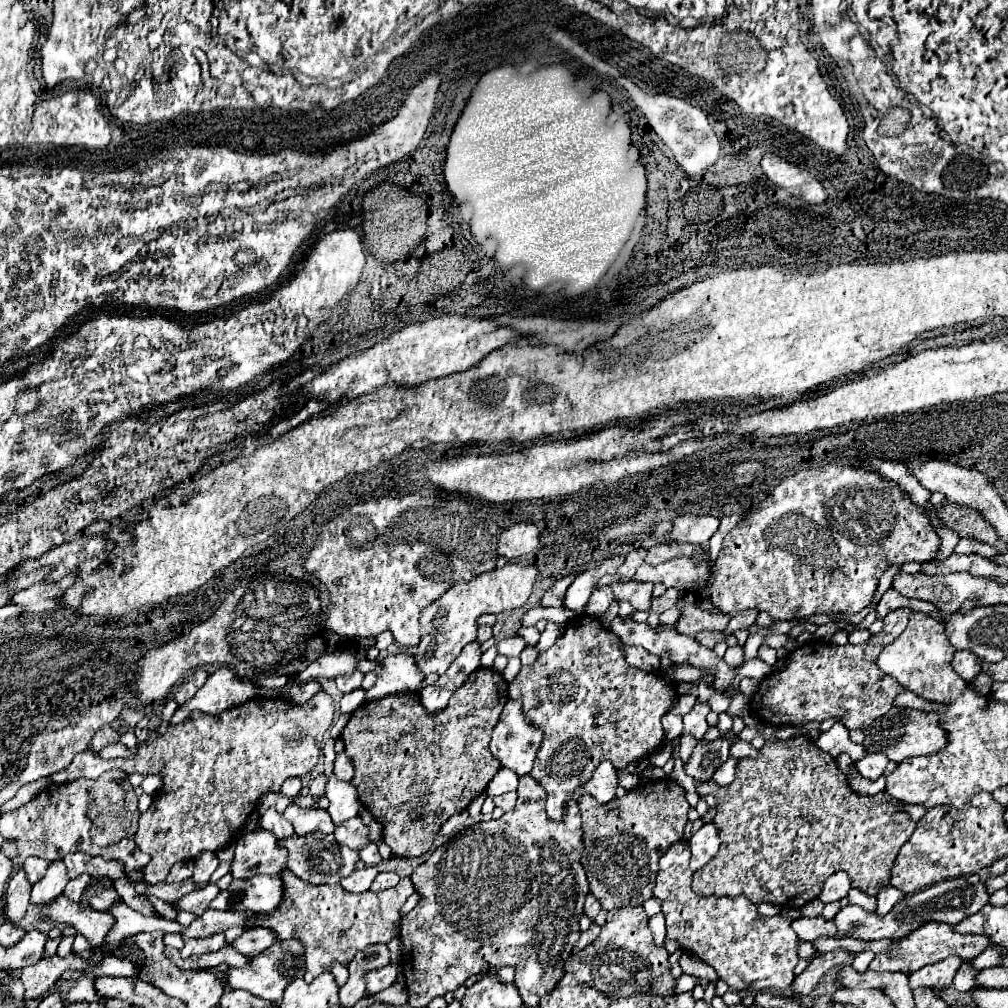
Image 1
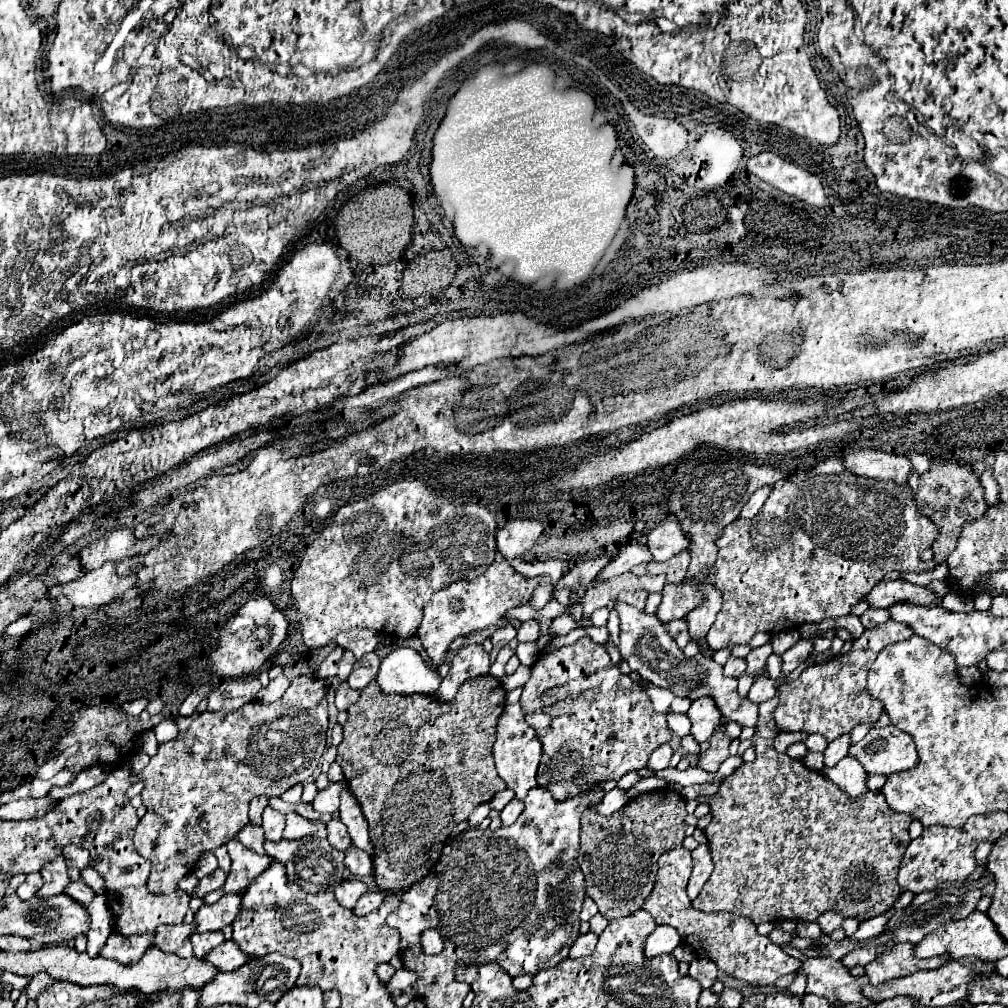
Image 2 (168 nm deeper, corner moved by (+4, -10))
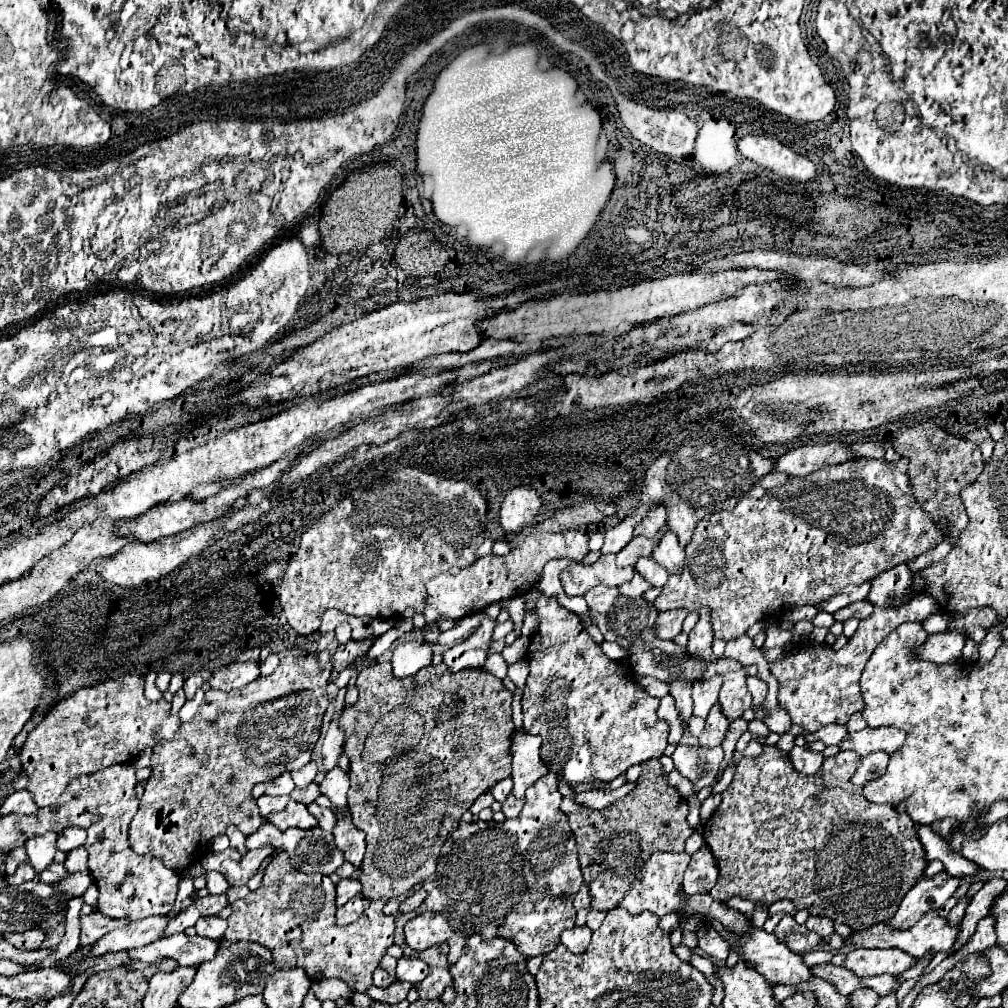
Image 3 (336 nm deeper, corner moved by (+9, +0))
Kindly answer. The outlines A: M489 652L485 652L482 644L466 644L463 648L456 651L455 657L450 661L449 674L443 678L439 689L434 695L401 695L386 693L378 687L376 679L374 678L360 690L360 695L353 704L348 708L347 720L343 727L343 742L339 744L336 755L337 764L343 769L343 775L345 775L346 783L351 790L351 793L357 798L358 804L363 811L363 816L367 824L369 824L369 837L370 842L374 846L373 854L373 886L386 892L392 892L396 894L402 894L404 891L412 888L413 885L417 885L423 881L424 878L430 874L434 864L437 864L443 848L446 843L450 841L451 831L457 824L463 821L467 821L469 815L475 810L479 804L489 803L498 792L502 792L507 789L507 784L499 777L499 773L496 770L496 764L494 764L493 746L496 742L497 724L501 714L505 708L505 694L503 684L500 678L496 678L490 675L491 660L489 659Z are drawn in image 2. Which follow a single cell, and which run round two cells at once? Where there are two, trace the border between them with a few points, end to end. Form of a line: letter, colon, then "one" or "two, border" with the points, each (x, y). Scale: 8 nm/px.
A: two, border (489, 675), (479, 675), (467, 679), (451, 699), (440, 700), (434, 694)

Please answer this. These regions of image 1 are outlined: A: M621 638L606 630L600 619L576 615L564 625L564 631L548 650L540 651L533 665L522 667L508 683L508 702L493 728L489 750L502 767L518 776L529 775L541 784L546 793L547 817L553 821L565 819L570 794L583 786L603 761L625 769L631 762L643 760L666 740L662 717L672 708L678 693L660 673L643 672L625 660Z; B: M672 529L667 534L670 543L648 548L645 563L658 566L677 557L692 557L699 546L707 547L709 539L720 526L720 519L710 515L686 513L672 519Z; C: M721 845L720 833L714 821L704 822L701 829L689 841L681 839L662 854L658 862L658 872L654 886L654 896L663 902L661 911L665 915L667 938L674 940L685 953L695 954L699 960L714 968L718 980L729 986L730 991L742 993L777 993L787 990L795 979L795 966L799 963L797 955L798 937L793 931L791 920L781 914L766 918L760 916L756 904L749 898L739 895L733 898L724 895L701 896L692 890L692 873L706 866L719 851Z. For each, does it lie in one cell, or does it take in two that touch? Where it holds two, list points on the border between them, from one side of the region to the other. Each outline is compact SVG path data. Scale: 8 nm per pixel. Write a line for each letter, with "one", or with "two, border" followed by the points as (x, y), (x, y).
A: two, border (509, 699), (520, 704), (523, 716), (542, 734), (529, 774)
B: two, border (670, 541), (687, 542), (696, 548)
C: two, border (688, 841), (687, 844), (690, 852), (689, 868), (692, 872)

